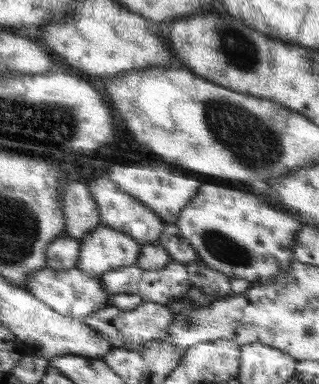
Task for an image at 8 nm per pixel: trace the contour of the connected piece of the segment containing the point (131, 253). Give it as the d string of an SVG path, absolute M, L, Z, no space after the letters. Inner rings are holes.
M110 227L94 228L80 241L76 267L96 274L134 265L142 252L142 244L128 233Z

